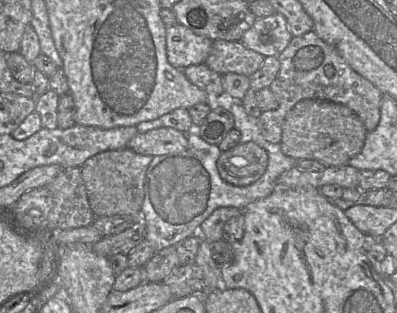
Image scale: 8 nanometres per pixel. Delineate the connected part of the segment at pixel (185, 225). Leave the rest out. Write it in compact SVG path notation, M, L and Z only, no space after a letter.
M235 101L229 111L234 117L234 128L240 133L239 143L254 142L266 151L268 161L265 173L250 185L231 185L222 180L217 169L221 154L218 145L207 143L194 130L184 133L188 141L187 148L180 152L153 156L145 175L140 219L145 224L145 239L155 252L198 234L202 222L217 208L244 209L250 203L267 197L274 191L277 178L296 165L295 159L282 152L280 143L270 143L263 137L258 118L247 114L241 101Z

